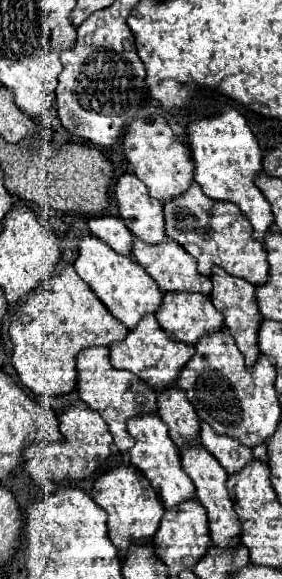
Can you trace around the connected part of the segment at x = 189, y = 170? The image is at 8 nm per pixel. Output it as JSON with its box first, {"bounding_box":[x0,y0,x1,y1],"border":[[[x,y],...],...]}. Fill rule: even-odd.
{"bounding_box":[124,116,194,204],"border":[[[160,116],[150,122],[132,122],[124,138],[124,152],[128,162],[134,166],[134,174],[146,184],[150,196],[164,204],[184,194],[194,182],[194,162],[190,148],[182,140],[178,140],[178,136]]]}

